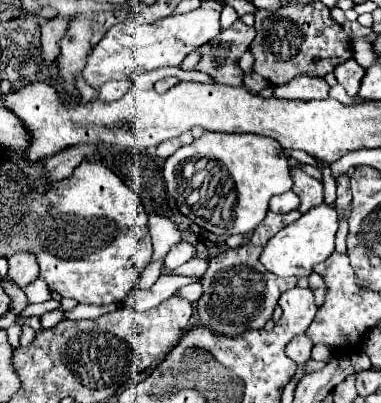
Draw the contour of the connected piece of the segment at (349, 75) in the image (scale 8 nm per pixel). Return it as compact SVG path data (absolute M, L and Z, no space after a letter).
M350 58L350 60L346 60L344 64L336 66L334 74L336 74L338 82L346 88L346 92L348 92L350 96L356 96L356 94L358 94L358 86L360 86L360 80L362 80L362 76L364 76L364 68L362 68L354 58Z

